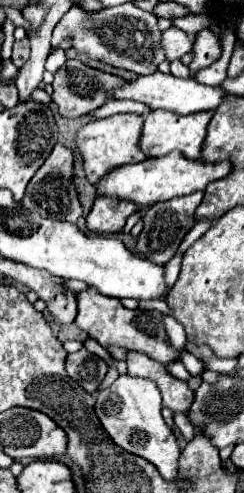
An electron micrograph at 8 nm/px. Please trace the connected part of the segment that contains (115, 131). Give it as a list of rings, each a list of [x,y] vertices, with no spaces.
[[[122,113],[122,115],[112,115],[106,119],[96,119],[88,125],[84,125],[78,131],[76,143],[78,149],[84,157],[84,171],[88,181],[96,187],[100,183],[100,179],[122,165],[130,165],[130,163],[138,163],[148,159],[142,151],[140,151],[140,135],[142,135],[142,125],[144,125],[144,117],[142,115],[134,115],[134,113]]]

